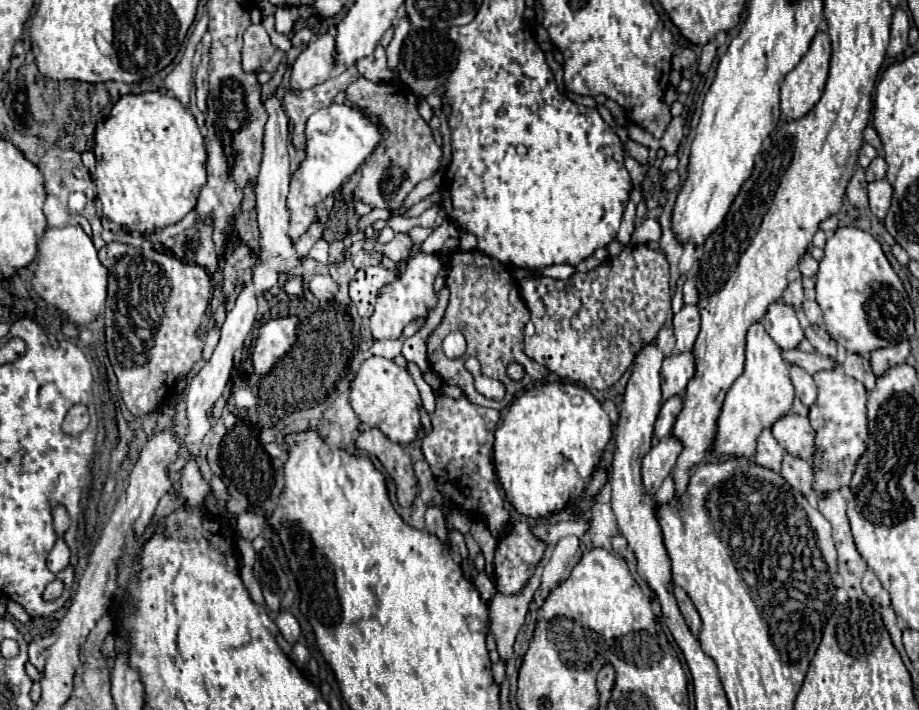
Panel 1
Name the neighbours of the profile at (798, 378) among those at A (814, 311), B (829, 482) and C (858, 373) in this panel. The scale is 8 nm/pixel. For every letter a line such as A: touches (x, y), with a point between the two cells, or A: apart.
A: apart
B: touches (816, 391)
C: apart

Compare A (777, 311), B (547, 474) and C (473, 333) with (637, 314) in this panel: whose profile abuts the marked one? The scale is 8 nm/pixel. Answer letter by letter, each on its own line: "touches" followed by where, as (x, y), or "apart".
A: apart
B: touches (576, 383)
C: touches (523, 331)

